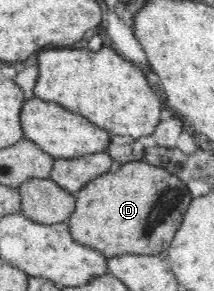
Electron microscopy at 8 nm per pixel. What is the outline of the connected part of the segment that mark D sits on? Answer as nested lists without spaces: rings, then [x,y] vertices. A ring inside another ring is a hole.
[[[137,160],[137,181],[121,181],[119,165],[104,174],[113,177],[113,181],[91,179],[74,194],[75,209],[67,221],[73,239],[105,254],[107,258],[125,254],[164,254],[191,203],[185,182],[162,167],[143,160]]]

